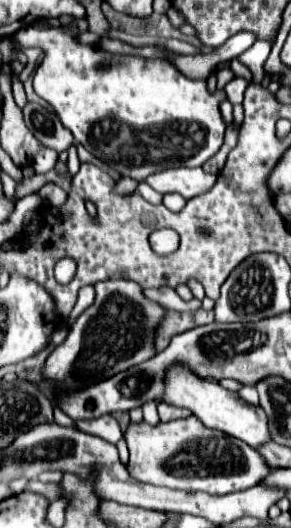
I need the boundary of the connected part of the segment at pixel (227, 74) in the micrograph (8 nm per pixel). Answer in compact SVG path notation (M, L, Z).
M223 64L223 66L219 66L217 68L217 88L221 90L229 80L233 80L235 78L235 74L233 74L233 70L227 66L227 64Z

